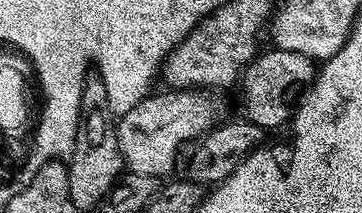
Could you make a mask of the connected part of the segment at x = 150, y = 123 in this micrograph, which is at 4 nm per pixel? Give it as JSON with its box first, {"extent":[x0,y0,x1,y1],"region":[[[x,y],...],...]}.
{"extent":[118,90,223,178],"region":[[[165,90],[157,96],[146,96],[132,110],[121,113],[118,125],[118,141],[125,167],[138,175],[157,178],[169,177],[178,151],[187,144],[206,135],[223,119],[222,108],[218,104],[206,104],[207,93],[202,90]]]}

